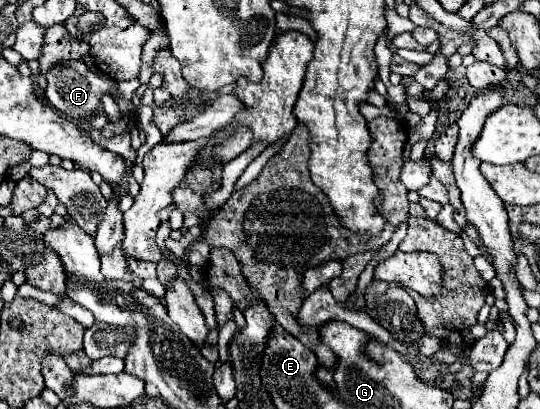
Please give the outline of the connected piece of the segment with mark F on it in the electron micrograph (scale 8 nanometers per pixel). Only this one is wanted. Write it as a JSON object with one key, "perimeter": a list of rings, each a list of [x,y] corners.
{"perimeter":[[[69,61],[69,63],[55,65],[49,71],[45,99],[57,113],[61,113],[69,119],[87,119],[93,113],[97,113],[97,109],[101,109],[101,97],[111,91],[115,91],[115,81],[111,77],[107,77],[105,73],[99,73],[99,71],[97,73],[87,71],[87,67],[81,61]]]}

